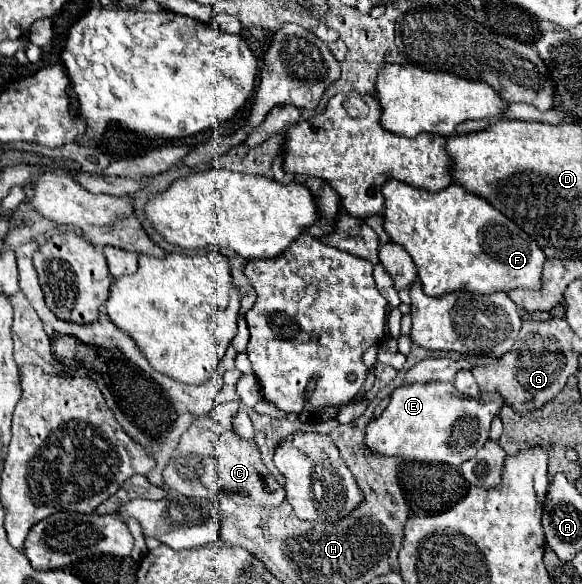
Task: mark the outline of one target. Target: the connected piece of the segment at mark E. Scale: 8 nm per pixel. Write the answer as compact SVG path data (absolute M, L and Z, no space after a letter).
M448 382L404 384L392 392L392 400L380 418L366 426L366 444L370 450L386 456L404 456L408 460L446 462L460 466L474 458L478 448L488 440L492 418L504 406L500 394L478 398L462 396Z

